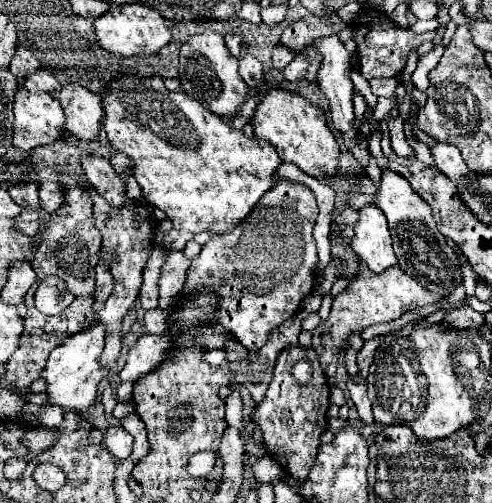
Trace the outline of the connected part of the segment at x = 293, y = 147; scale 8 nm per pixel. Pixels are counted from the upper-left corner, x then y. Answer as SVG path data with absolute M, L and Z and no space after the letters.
M278 87L270 89L264 95L262 103L254 111L252 121L254 121L254 135L270 141L276 147L282 161L298 165L306 175L316 179L332 179L336 175L340 147L336 143L334 133L326 125L326 113L318 105L312 105L302 95Z

